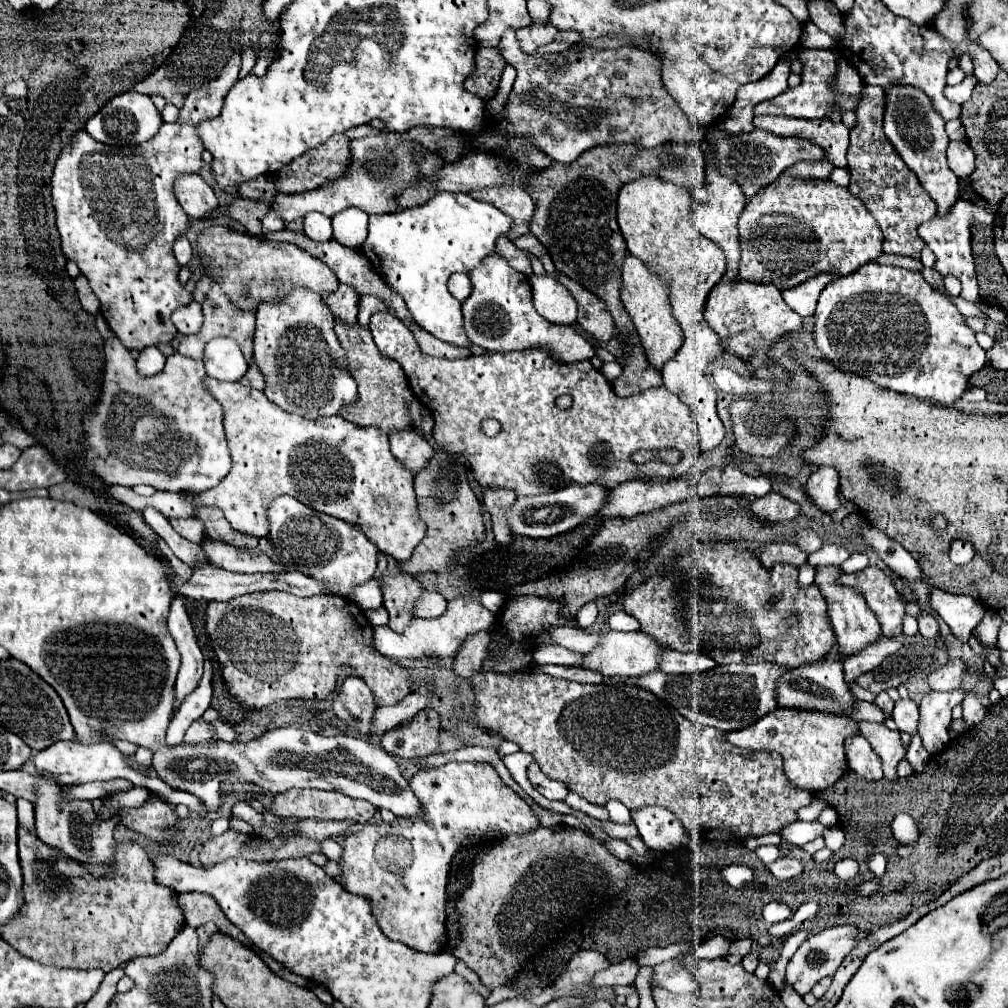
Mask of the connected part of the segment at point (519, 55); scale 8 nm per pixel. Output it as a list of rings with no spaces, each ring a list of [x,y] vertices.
[[[507,30],[503,34],[497,48],[505,62],[517,70],[517,78],[507,104],[507,122],[501,126],[501,134],[531,134],[535,146],[549,154],[555,162],[571,164],[581,156],[581,152],[603,144],[635,142],[645,148],[653,148],[665,142],[701,144],[711,130],[709,126],[697,126],[677,106],[677,100],[667,94],[661,82],[661,58],[649,50],[633,46],[595,50],[591,46],[573,44],[561,52],[525,54],[513,30]]]

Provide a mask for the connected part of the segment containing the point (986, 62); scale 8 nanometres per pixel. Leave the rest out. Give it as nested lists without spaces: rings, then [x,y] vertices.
[[[973,46],[971,56],[973,56],[973,62],[975,62],[975,74],[977,74],[979,82],[981,84],[993,82],[993,78],[997,78],[997,74],[999,74],[999,68],[993,66],[993,56],[987,50],[977,48],[977,46]]]

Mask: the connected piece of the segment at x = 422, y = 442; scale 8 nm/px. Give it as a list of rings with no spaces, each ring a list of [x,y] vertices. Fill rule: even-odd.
[[[417,428],[407,430],[395,430],[389,434],[391,440],[391,452],[393,456],[413,474],[419,472],[427,460],[433,456],[433,446],[427,438],[423,438]]]

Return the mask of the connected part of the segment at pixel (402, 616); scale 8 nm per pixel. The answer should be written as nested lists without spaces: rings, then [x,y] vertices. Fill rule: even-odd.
[[[383,572],[375,576],[375,580],[381,580],[383,590],[383,606],[389,612],[389,628],[403,632],[403,628],[411,622],[413,604],[417,596],[421,594],[423,586],[405,572]]]

